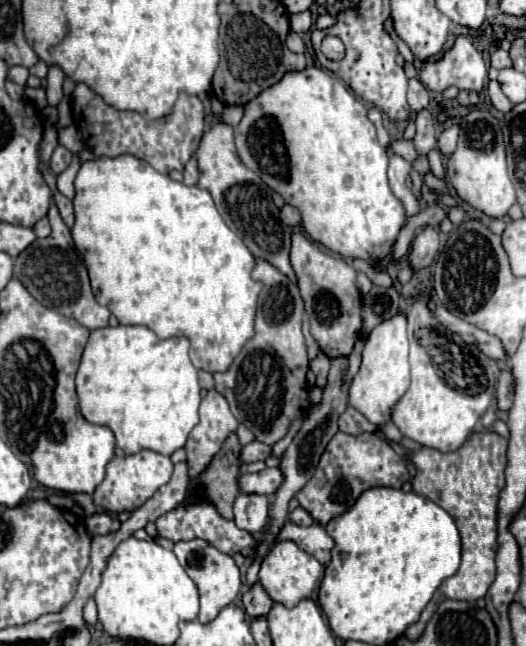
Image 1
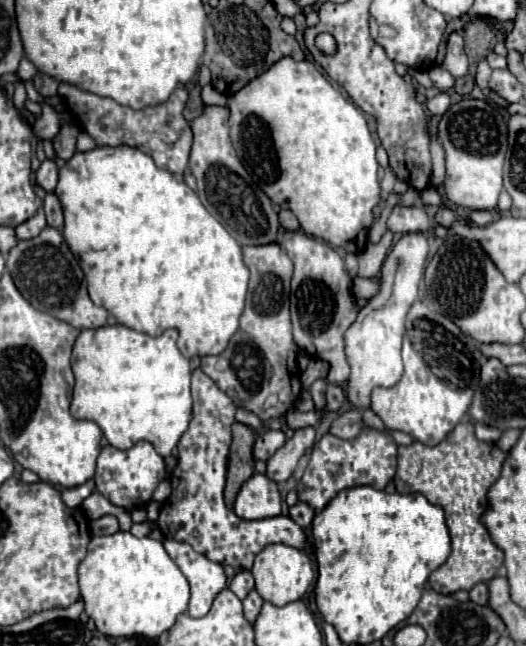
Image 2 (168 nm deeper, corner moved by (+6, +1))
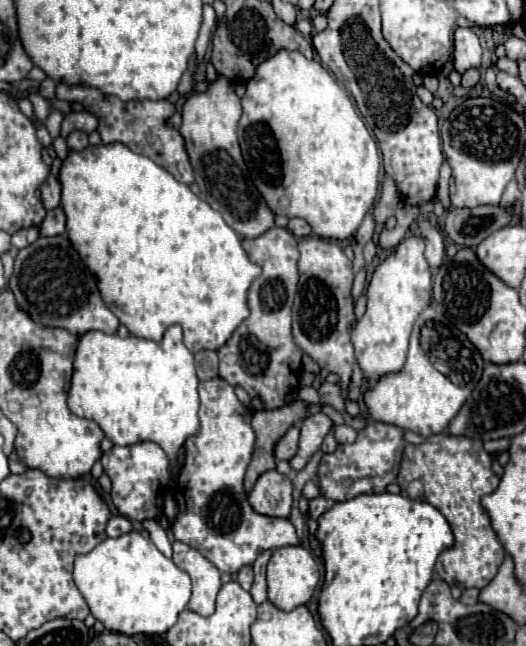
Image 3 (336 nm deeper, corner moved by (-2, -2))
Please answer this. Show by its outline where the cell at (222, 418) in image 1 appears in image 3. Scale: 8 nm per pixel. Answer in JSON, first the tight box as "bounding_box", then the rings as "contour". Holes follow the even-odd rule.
{"bounding_box":[172,377,300,575],"contour":[[[214,377],[200,381],[200,433],[186,439],[186,461],[178,477],[180,517],[172,523],[172,533],[178,541],[198,549],[212,561],[220,573],[236,575],[240,567],[252,565],[262,551],[272,551],[286,545],[300,545],[290,519],[258,515],[250,509],[242,489],[244,473],[254,451],[254,431],[250,427],[252,411],[244,407],[234,387],[224,379]]]}

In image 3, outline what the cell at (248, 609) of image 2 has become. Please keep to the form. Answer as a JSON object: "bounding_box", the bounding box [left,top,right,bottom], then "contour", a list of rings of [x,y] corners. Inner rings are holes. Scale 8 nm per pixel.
{"bounding_box":[250,551,270,605],"contour":[[[264,551],[256,561],[254,561],[254,585],[250,589],[250,595],[256,605],[266,601],[266,563],[270,559],[270,551]]]}

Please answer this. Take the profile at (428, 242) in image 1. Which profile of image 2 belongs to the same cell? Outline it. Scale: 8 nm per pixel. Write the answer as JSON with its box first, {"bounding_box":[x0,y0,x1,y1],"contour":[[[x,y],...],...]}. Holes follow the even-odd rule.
{"bounding_box":[344,234,428,408],"contour":[[[404,234],[388,252],[382,270],[380,270],[380,288],[378,292],[360,308],[356,322],[344,332],[344,350],[346,360],[352,368],[348,382],[348,400],[356,408],[370,406],[370,394],[376,386],[390,388],[402,378],[402,336],[404,320],[410,306],[418,298],[418,284],[424,276],[424,264],[428,256],[428,242],[424,234]]]}

